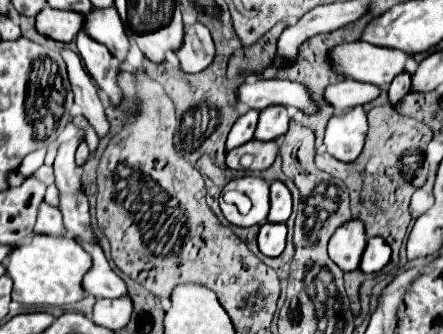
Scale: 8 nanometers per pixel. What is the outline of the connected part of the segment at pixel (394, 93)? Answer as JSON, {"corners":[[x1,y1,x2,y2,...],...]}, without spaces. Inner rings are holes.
{"corners":[[403,71,401,75,397,75,397,79,393,79,393,83,389,85,389,101,391,101,391,105,399,103,409,93,409,85,411,85,411,73,409,71]]}

